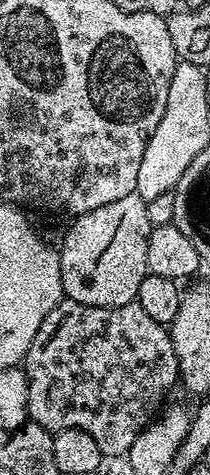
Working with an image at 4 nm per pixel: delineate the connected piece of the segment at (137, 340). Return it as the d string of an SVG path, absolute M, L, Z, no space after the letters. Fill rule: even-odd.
M67 298L61 299L60 303L54 306L54 310L50 310L50 314L46 314L42 326L38 326L38 334L34 334L34 342L30 342L28 353L22 361L22 367L28 379L28 420L53 434L71 428L86 430L86 434L90 434L90 438L94 438L94 442L98 442L98 450L101 457L104 458L108 458L108 456L127 457L130 446L134 446L134 438L138 438L140 431L148 427L157 413L161 411L162 405L165 403L165 401L163 402L164 395L171 390L172 383L174 385L177 383L180 374L180 367L174 354L171 331L165 325L154 322L154 318L148 317L146 310L142 310L140 304L133 302L117 308L103 308L102 306L86 306Z

